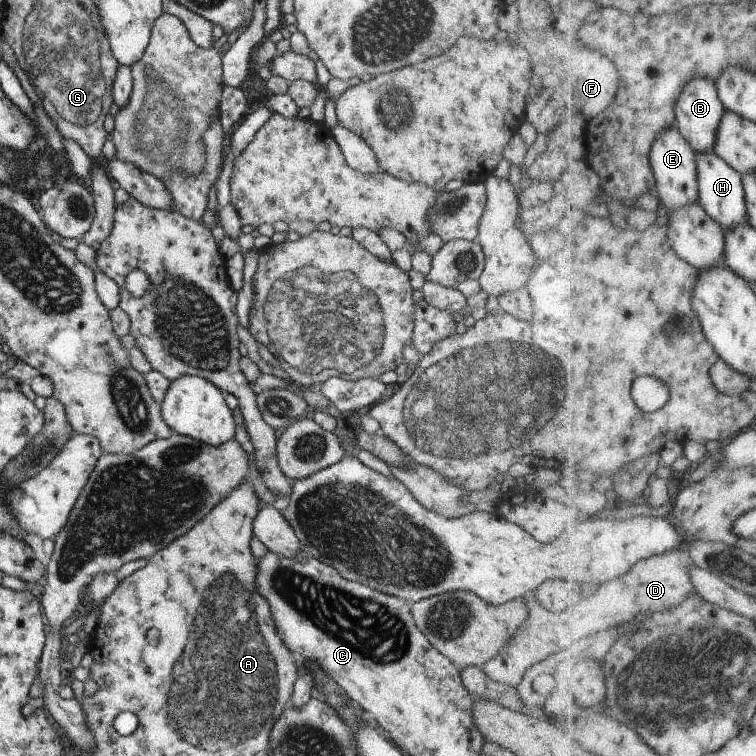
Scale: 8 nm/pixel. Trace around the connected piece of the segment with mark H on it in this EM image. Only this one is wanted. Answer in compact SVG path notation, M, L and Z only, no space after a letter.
M696 152L697 174L699 179L699 200L705 208L705 212L717 220L726 230L733 230L739 224L748 222L747 200L745 200L745 187L742 174L739 174L735 168L729 166L719 154L707 152L701 154Z

